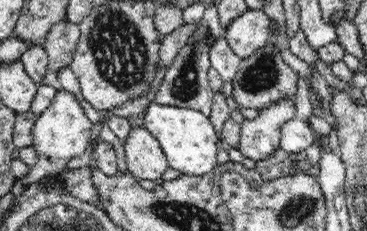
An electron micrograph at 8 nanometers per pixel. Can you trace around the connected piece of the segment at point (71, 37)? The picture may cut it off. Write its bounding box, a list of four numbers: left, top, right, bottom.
[43,19,80,87]

